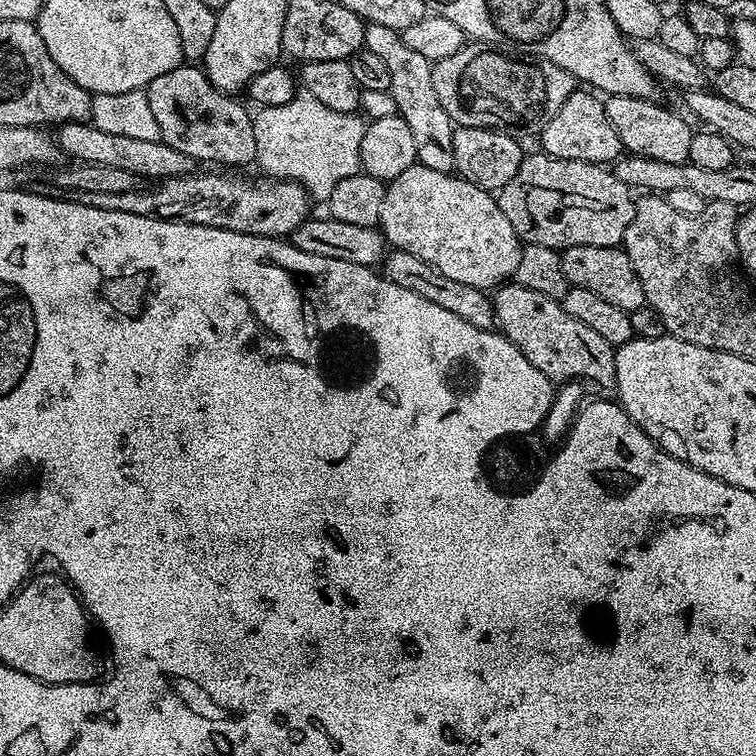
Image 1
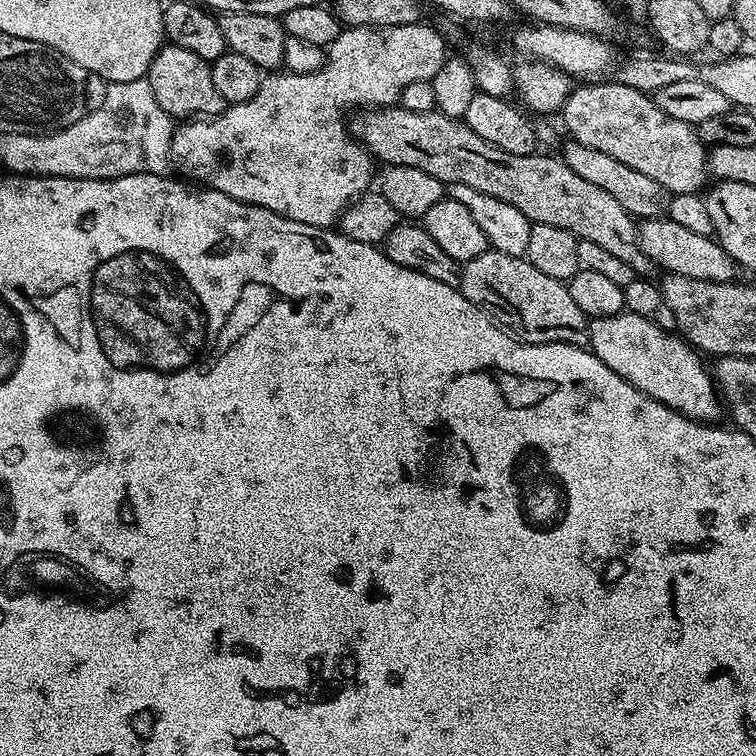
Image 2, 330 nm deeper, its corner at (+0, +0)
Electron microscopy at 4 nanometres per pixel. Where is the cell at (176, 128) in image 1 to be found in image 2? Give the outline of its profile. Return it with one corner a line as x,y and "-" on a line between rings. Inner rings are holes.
165,43
159,54
150,62
146,79
158,106
177,121
184,122
189,118
211,118
223,112
226,105
222,94
214,87
211,77
212,65
209,61
198,58
191,50
182,50
182,46

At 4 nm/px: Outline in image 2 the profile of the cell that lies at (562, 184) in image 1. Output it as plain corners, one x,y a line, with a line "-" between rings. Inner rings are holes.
667,215
641,219
638,231
642,250
652,259
653,265
660,267
661,264
665,273
695,280
708,280
711,284
726,284
737,279
736,261
728,257
720,241
712,236
693,234
683,226
678,226
678,222
668,219

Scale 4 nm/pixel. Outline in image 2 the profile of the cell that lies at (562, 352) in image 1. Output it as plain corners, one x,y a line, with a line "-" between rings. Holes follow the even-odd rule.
495,250
478,254
478,258
467,261
461,267
458,287
469,302
487,312
497,324
527,344
588,344
589,317
578,310
574,298
570,298
567,283
550,278
550,274
542,274
542,270
537,270
525,257
502,254

